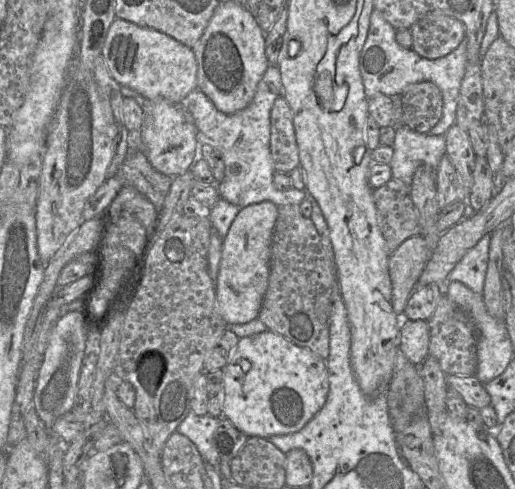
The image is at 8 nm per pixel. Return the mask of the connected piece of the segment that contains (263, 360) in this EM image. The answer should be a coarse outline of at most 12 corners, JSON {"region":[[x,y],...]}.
{"region":[[271,330],[239,338],[222,414],[248,437],[301,430],[326,361]]}

